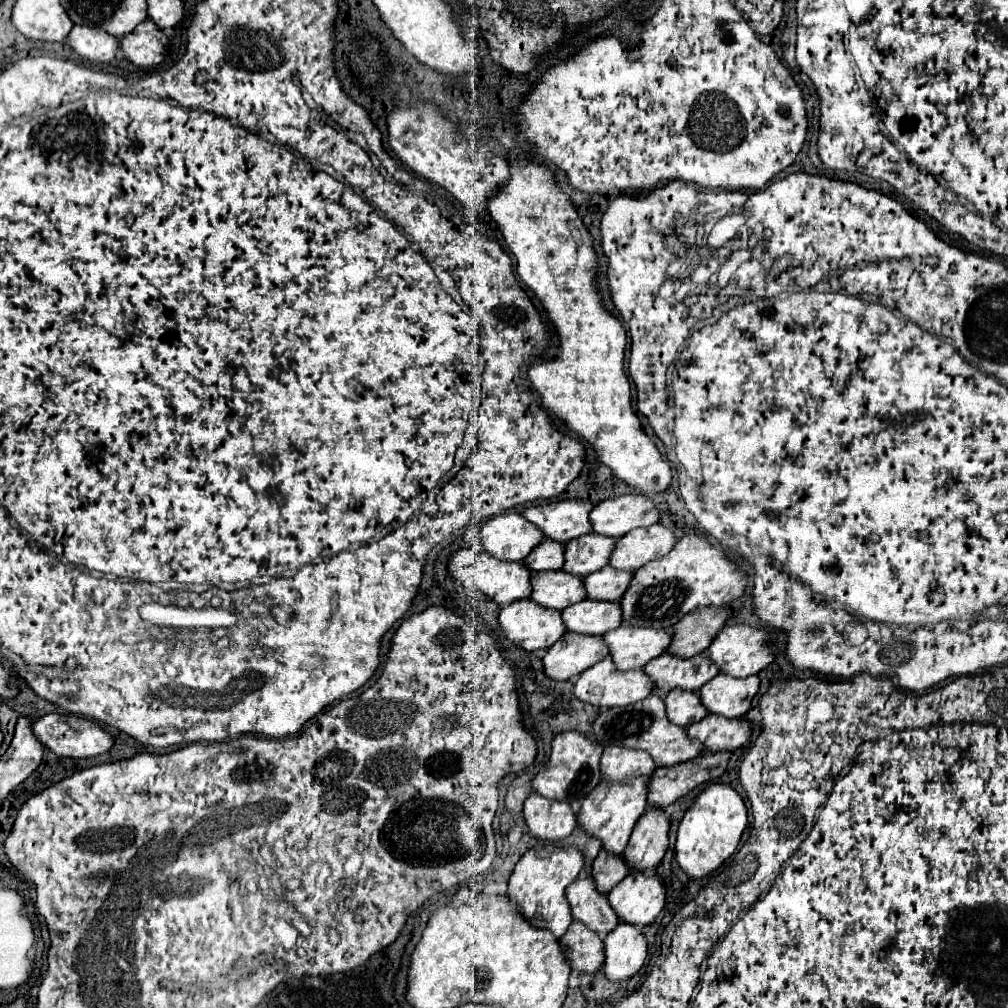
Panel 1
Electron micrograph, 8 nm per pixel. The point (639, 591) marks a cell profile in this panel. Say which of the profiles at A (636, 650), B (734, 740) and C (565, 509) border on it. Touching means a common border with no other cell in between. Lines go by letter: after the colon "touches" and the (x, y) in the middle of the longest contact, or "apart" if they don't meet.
A: touches (646, 627)
B: apart
C: apart

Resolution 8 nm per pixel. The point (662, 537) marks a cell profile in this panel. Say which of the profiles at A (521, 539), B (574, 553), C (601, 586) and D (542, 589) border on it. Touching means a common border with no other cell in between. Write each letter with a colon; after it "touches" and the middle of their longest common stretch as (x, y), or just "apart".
A: apart
B: touches (611, 552)
C: touches (619, 569)
D: apart

